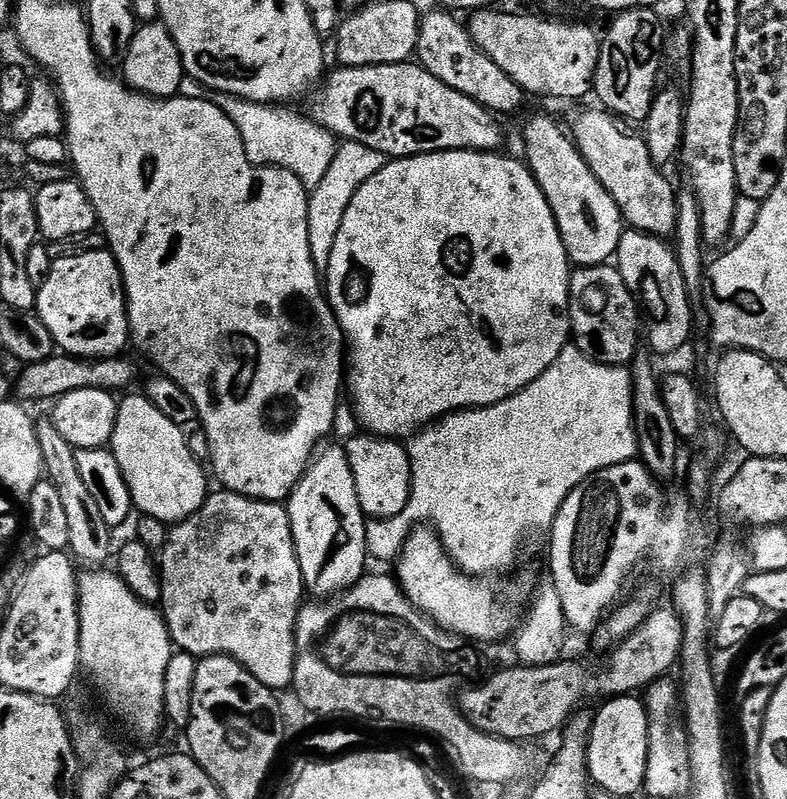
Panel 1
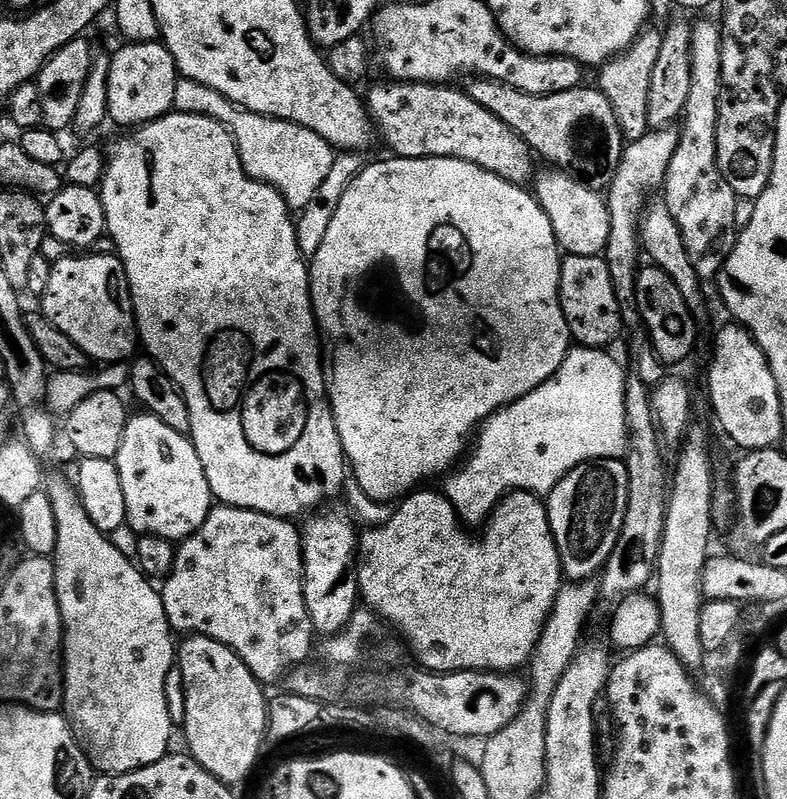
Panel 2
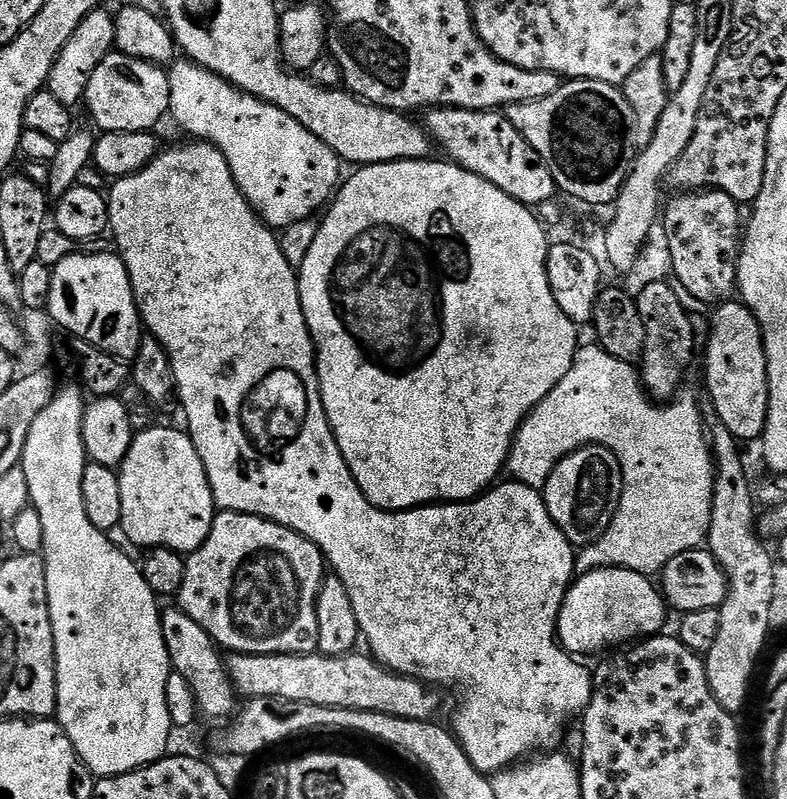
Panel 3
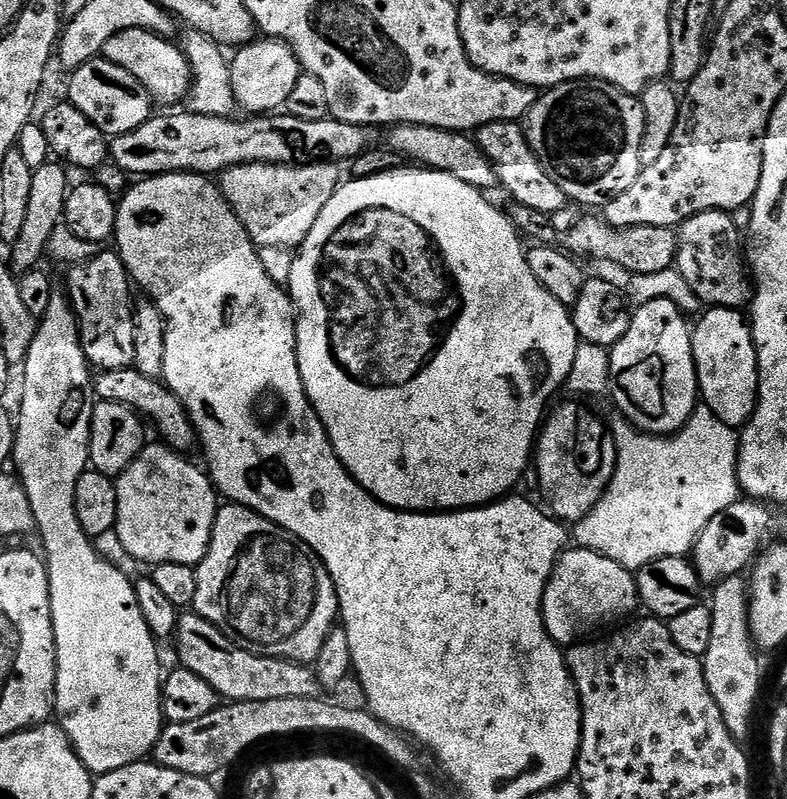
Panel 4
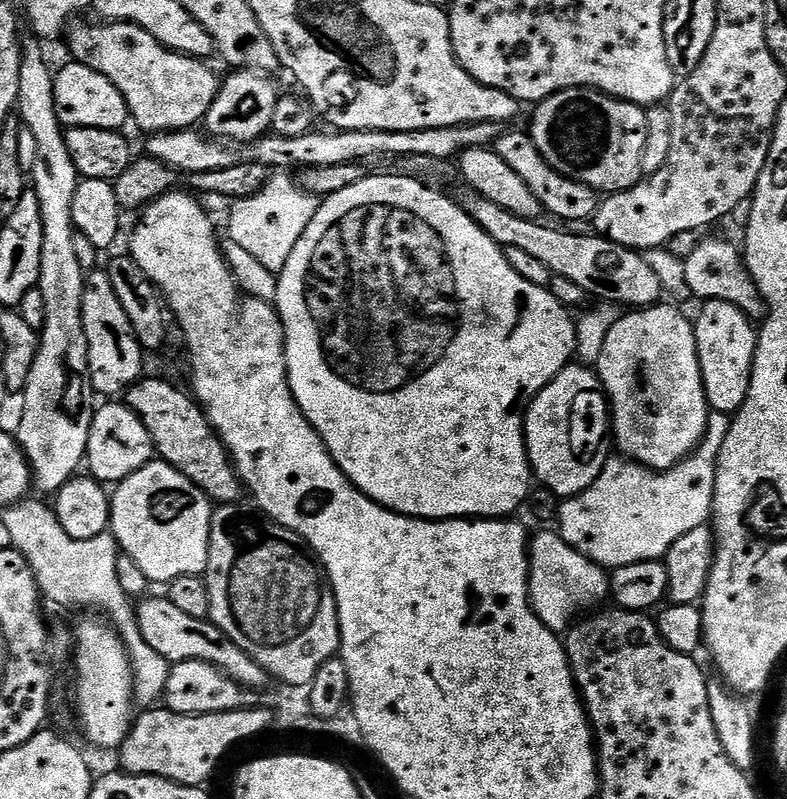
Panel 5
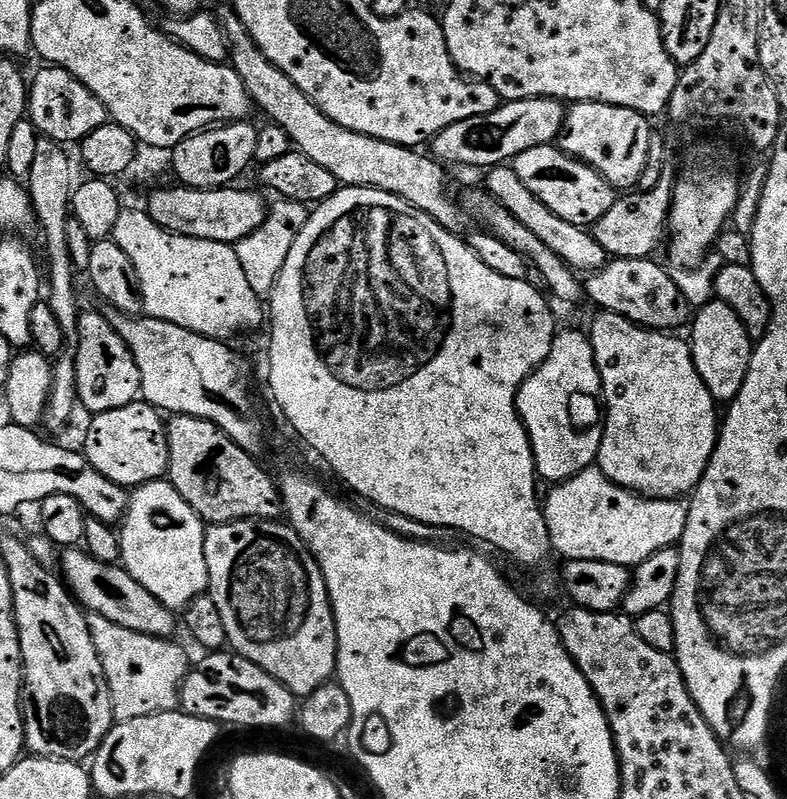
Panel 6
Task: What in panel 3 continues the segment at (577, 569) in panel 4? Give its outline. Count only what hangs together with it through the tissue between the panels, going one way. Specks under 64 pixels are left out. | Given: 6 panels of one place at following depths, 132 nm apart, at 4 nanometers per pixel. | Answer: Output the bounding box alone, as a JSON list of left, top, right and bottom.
[556,568,666,658]

